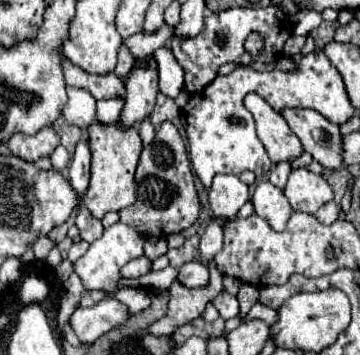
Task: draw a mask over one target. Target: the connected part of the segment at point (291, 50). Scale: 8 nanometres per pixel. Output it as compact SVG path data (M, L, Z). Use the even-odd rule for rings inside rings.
M295 36L295 38L291 38L291 40L287 40L285 42L285 48L283 48L283 54L285 56L295 56L299 50L301 50L301 46L305 44L305 36Z

